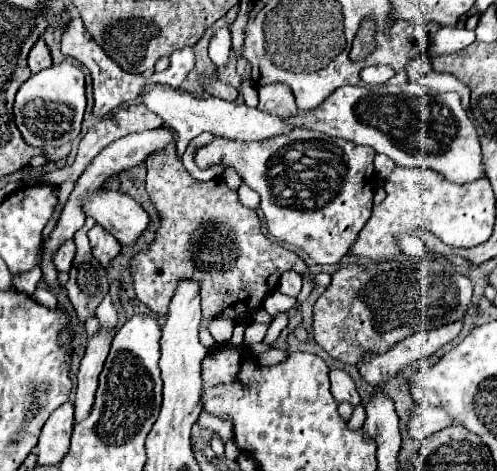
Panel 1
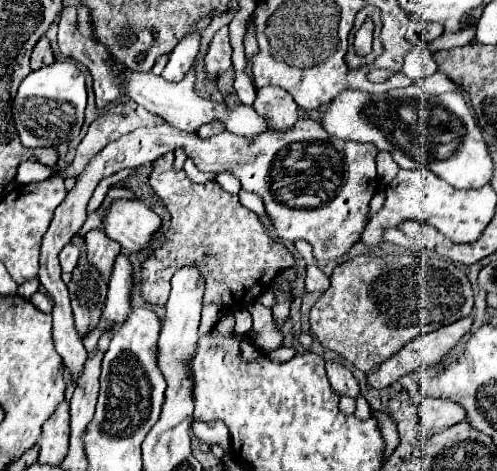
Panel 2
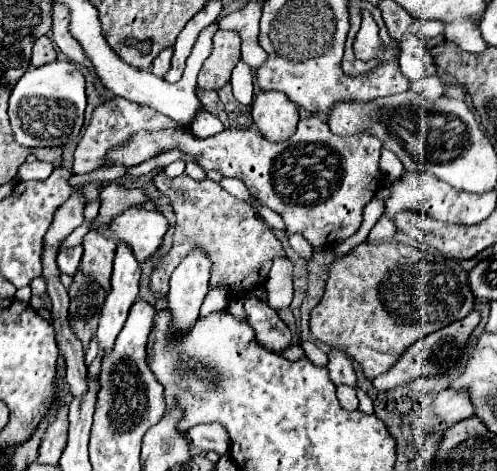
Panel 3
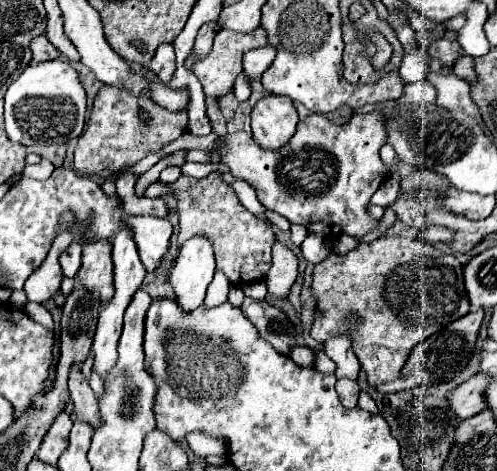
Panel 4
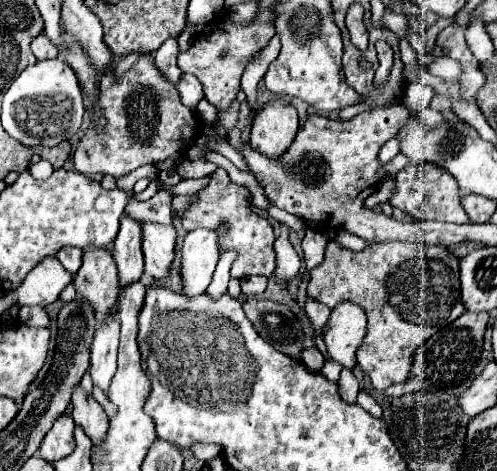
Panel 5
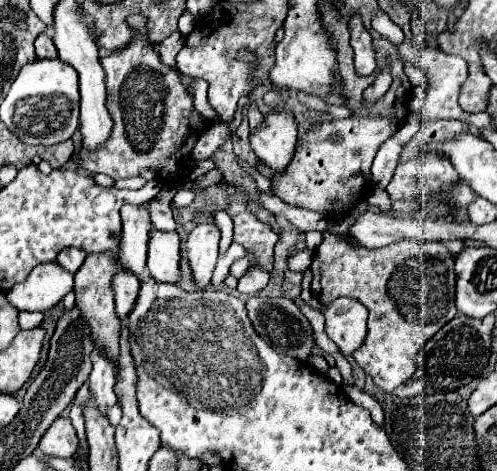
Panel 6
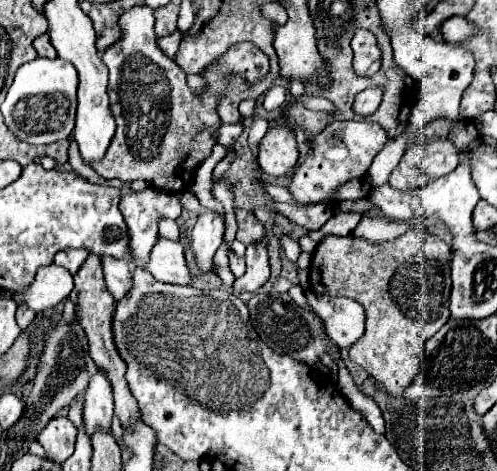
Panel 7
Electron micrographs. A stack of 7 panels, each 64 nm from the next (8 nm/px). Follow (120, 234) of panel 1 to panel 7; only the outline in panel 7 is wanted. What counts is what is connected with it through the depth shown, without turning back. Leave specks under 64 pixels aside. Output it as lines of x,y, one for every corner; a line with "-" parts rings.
158,238
150,252
150,262
146,270
160,282
178,286
186,286
192,282
192,274
180,242

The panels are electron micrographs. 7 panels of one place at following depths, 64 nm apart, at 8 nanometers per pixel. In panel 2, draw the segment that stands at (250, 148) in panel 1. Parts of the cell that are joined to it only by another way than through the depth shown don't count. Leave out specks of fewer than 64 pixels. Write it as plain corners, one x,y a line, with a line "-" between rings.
300,118
288,132
264,132
264,136
236,136
234,132
222,132
202,140
196,134
180,132
170,124
162,124
156,128
138,128
136,132
130,132
110,142
84,168
84,172
76,180
76,186
56,208
40,250
38,280
54,302
54,346
56,352
62,356
64,366
74,382
80,378
88,354
74,328
68,288
60,278
62,270
58,264
58,252
82,228
86,220
86,204
102,178
112,176
124,168
150,164
166,152
174,150
184,150
186,156
190,156
202,172
234,174
242,182
242,188
246,192
254,192
262,198
280,238
290,242
302,238
310,242
310,246
314,248
314,256
326,262
340,258
354,242
360,240
370,198
378,190
376,154
380,150
374,144
356,144
330,138
328,132
320,128
320,122
312,118

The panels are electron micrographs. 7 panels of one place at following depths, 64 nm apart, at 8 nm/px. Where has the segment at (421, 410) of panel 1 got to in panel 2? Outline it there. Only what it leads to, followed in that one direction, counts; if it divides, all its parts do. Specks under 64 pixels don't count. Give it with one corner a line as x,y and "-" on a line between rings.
426,398
418,410
418,416
422,434
424,438
428,438
430,432
444,430
448,426
454,426
456,422
462,422
466,418
466,412
454,400

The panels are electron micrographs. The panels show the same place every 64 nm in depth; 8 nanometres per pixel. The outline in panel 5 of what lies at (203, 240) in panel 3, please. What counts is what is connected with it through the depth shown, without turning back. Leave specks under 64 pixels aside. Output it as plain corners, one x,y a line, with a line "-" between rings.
218,168
214,174
212,174
212,180
210,184
200,190
198,194
198,202
192,204
184,218
182,218
182,224
184,228
190,232
190,230
196,230
196,228
210,228
210,230
216,230
220,222
226,222
230,226
230,232
226,238
220,238
218,244
220,244
220,250
238,250
238,258
234,260
234,264
230,269
230,276
236,279
242,279
246,276
252,276
252,274
264,274
264,276
272,276
274,268
276,268
276,252
274,252
274,230
272,230
272,224
258,216
250,206
248,206
248,198
250,198
250,190
246,186
240,186
240,184
234,184
230,178
228,178
228,172

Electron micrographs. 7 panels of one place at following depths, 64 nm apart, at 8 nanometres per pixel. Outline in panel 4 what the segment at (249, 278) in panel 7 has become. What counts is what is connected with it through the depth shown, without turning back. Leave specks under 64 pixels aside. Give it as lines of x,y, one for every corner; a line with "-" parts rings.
256,280
256,284
244,284
244,286
242,286
242,292
244,292
246,296
250,296
250,298
260,300
260,298
266,296
266,282
264,282
264,280

